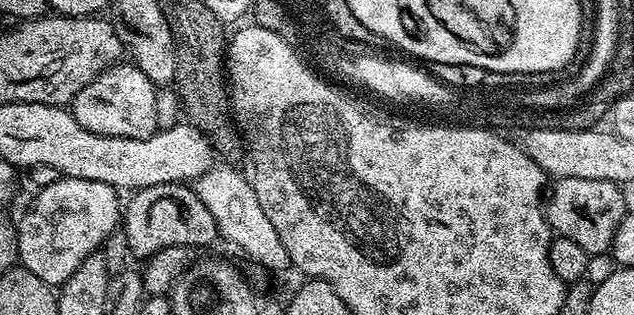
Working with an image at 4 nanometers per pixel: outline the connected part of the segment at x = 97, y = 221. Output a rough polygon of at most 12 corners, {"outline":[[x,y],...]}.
{"outline":[[67,177],[18,219],[19,262],[59,285],[122,219],[117,188]]}

